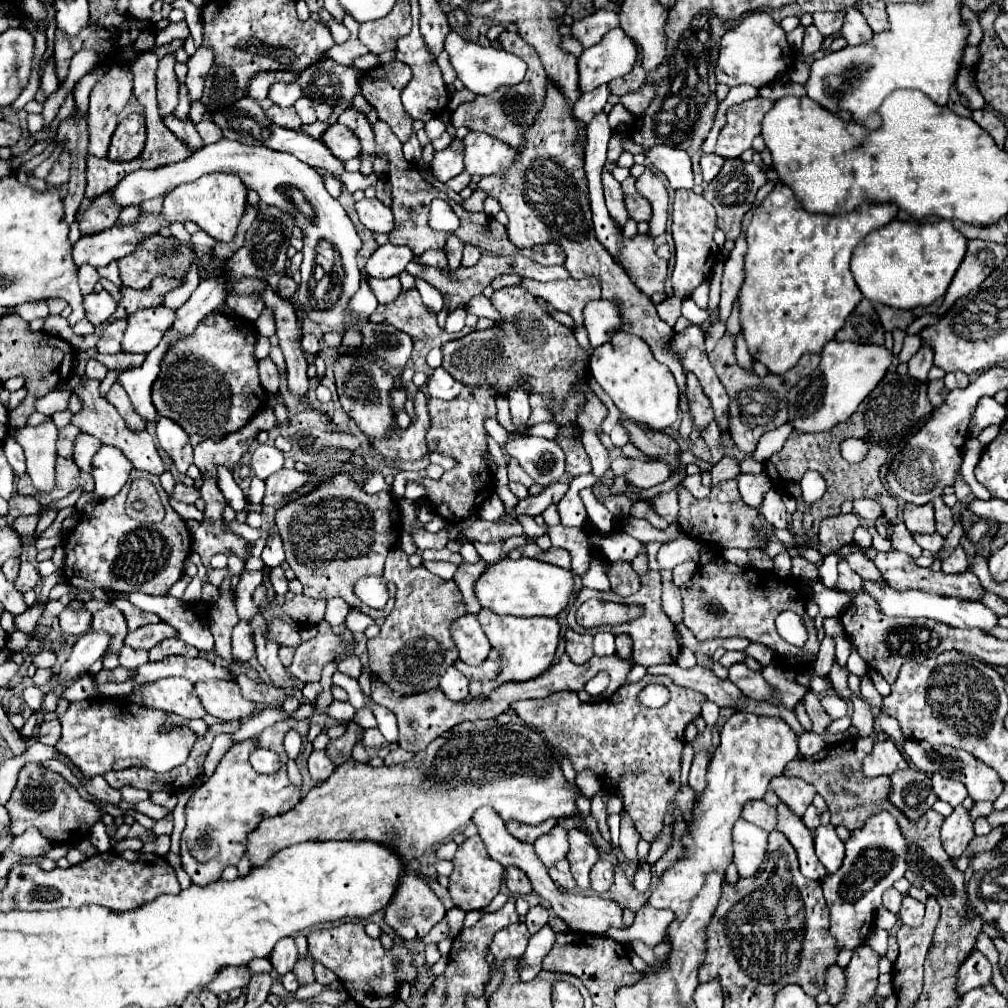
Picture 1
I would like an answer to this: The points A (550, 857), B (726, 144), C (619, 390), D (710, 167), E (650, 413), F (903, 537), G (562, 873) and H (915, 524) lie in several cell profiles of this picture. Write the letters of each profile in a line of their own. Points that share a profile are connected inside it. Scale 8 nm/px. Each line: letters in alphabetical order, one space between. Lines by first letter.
A
B
C E
D
F
G
H

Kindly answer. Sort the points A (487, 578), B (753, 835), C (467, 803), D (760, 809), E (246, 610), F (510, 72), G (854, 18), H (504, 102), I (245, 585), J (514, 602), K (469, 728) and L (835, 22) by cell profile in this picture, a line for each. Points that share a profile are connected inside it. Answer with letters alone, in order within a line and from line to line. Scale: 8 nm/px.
A J
B
C K
D
E I
F
G
H
L

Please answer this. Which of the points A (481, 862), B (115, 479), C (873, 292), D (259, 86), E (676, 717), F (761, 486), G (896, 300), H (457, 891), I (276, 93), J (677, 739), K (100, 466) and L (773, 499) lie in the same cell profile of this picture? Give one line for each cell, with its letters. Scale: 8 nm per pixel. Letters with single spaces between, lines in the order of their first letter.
A H
B K
C G
D
E J
F
I
L

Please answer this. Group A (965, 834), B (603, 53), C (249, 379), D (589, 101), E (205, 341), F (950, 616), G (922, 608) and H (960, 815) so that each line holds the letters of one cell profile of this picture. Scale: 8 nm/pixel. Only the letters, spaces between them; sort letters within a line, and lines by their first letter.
A H
B
C E
D
F G

